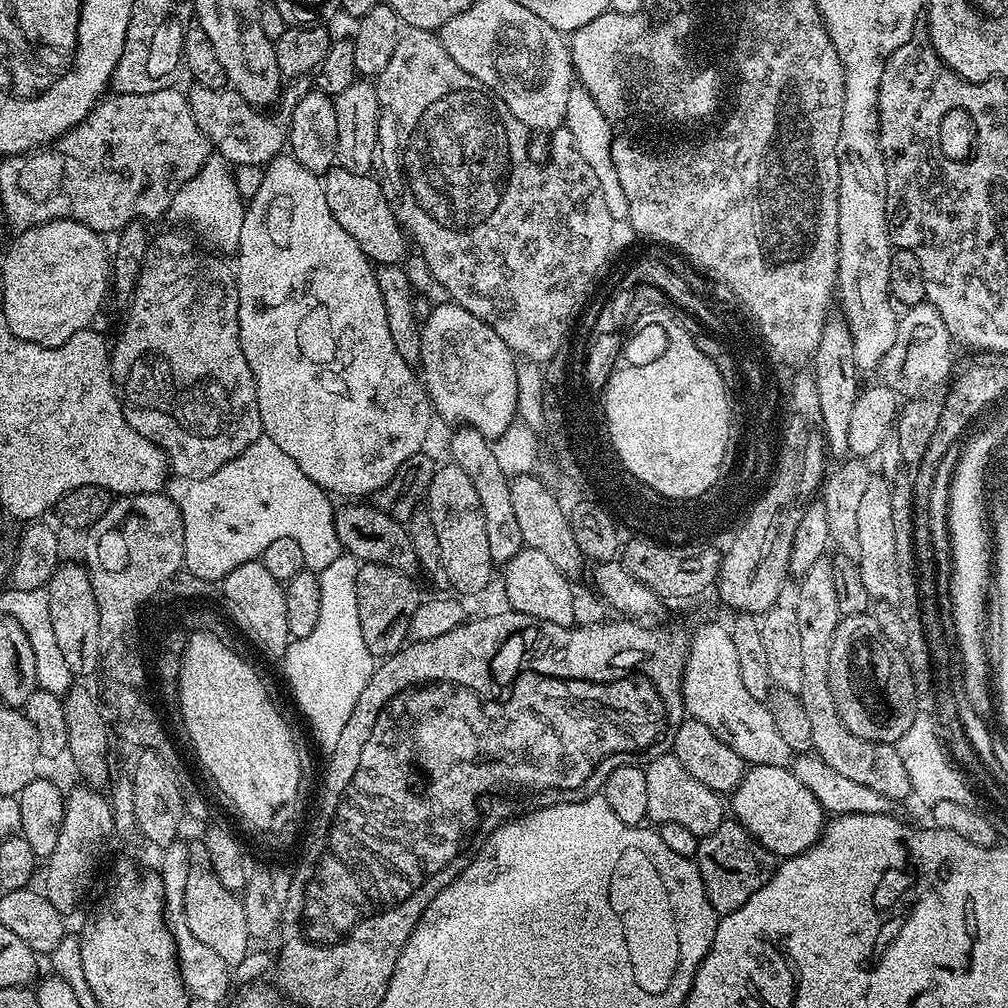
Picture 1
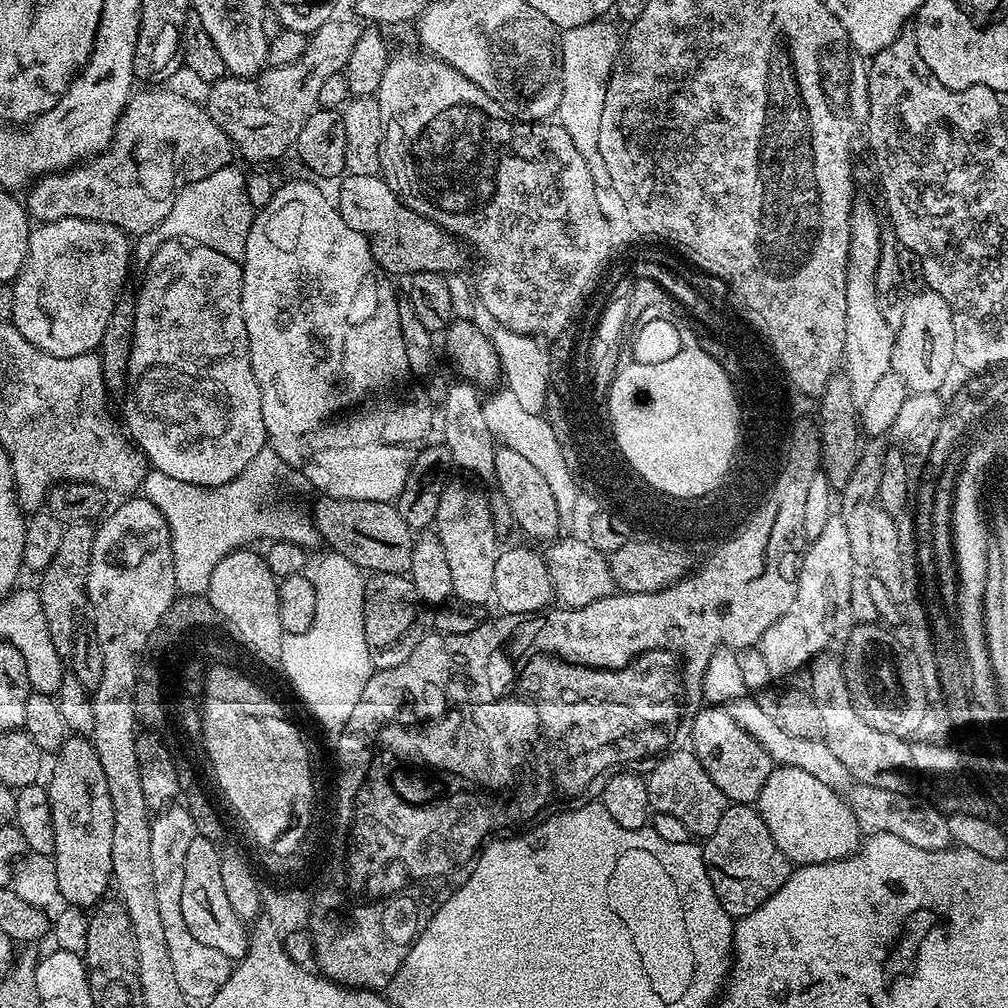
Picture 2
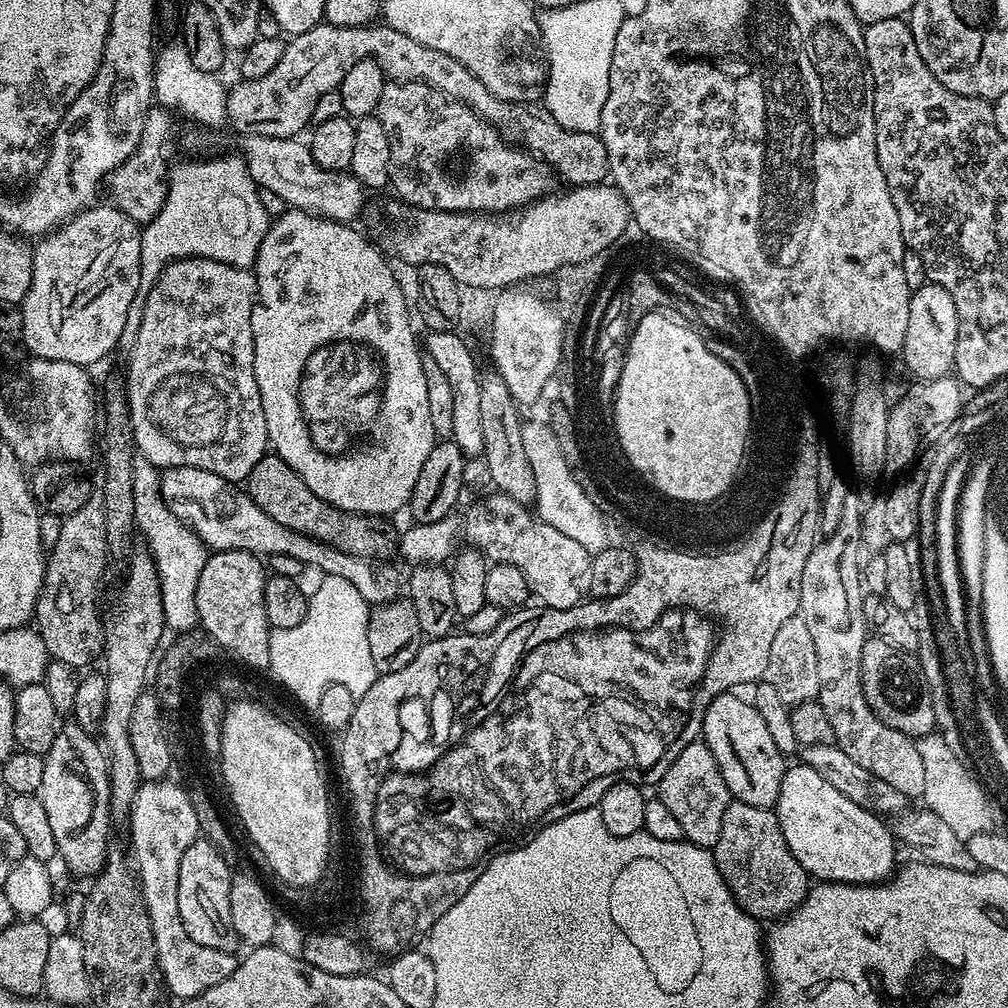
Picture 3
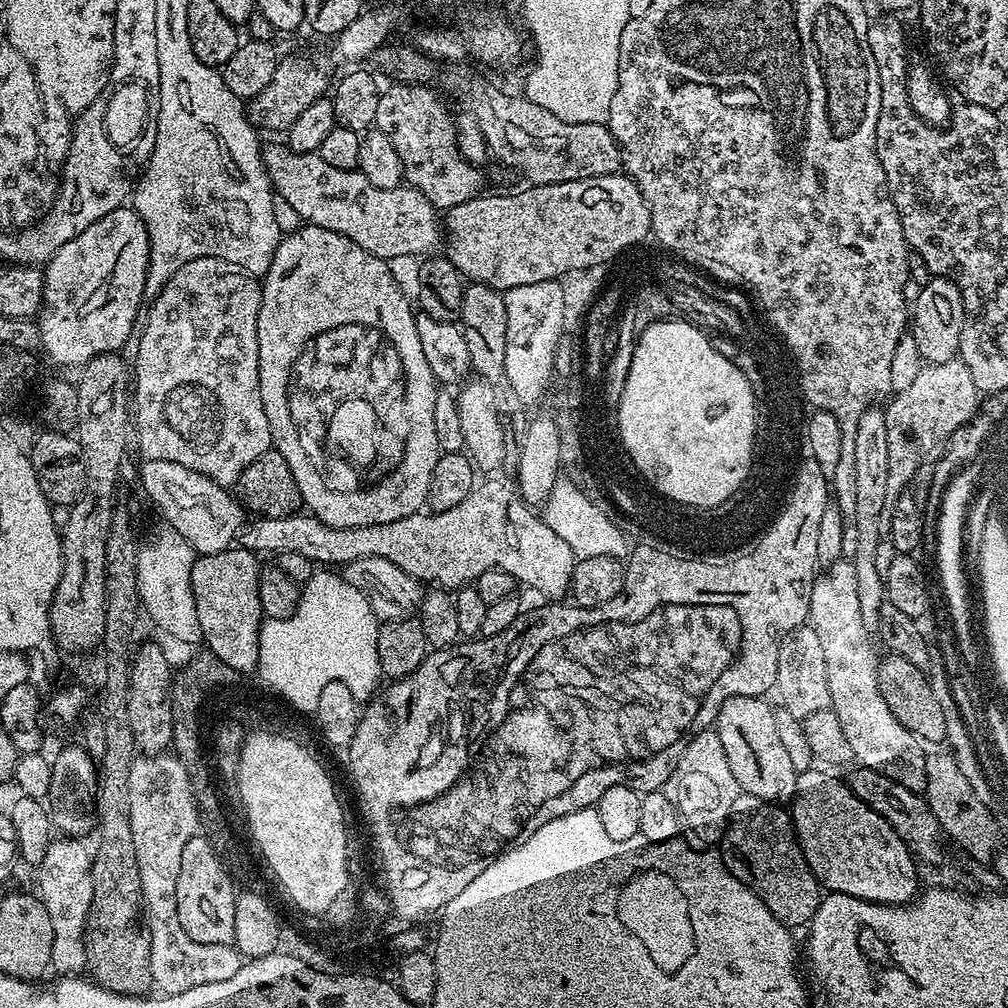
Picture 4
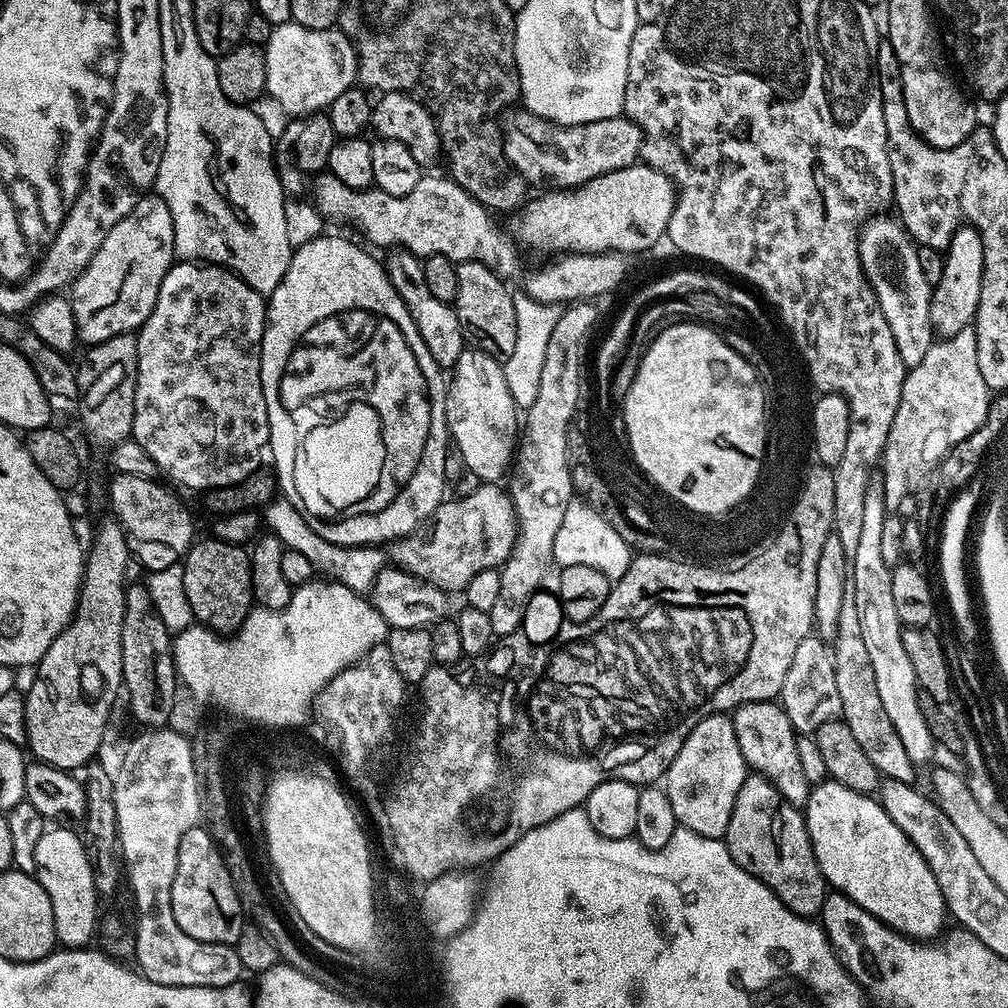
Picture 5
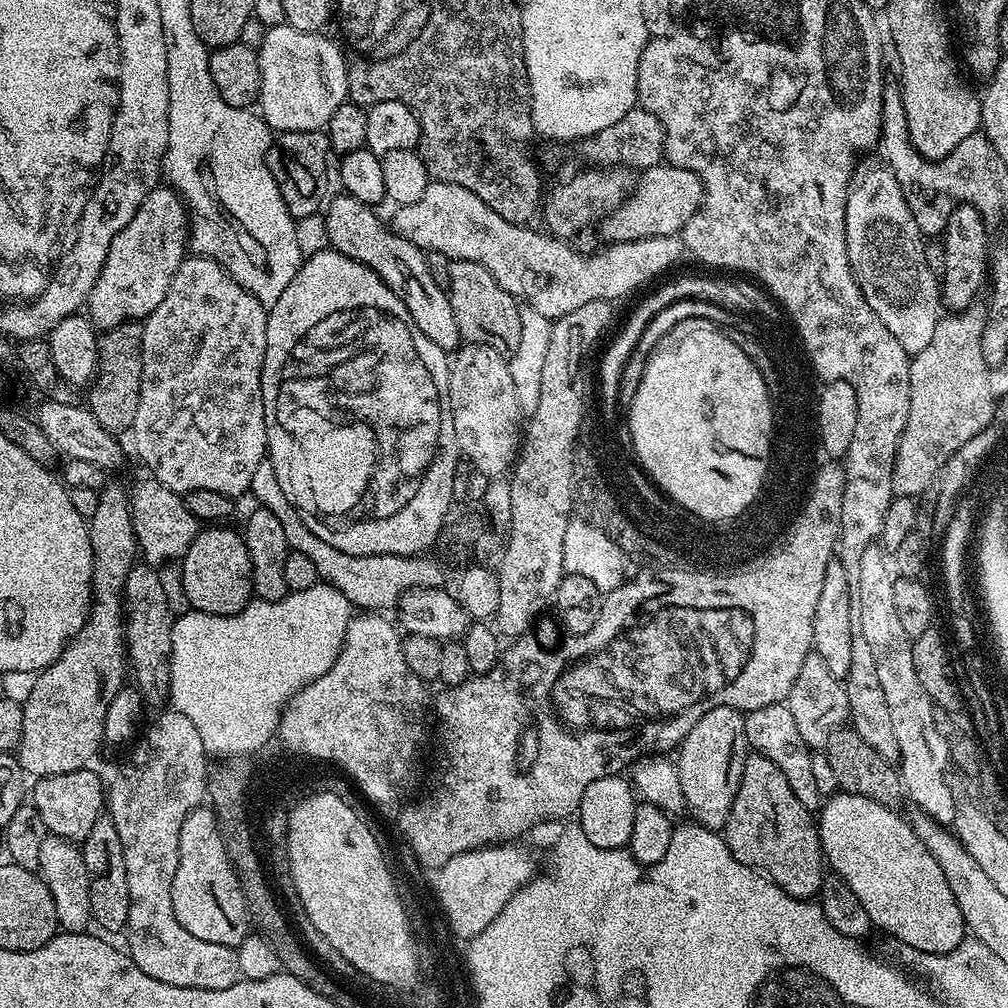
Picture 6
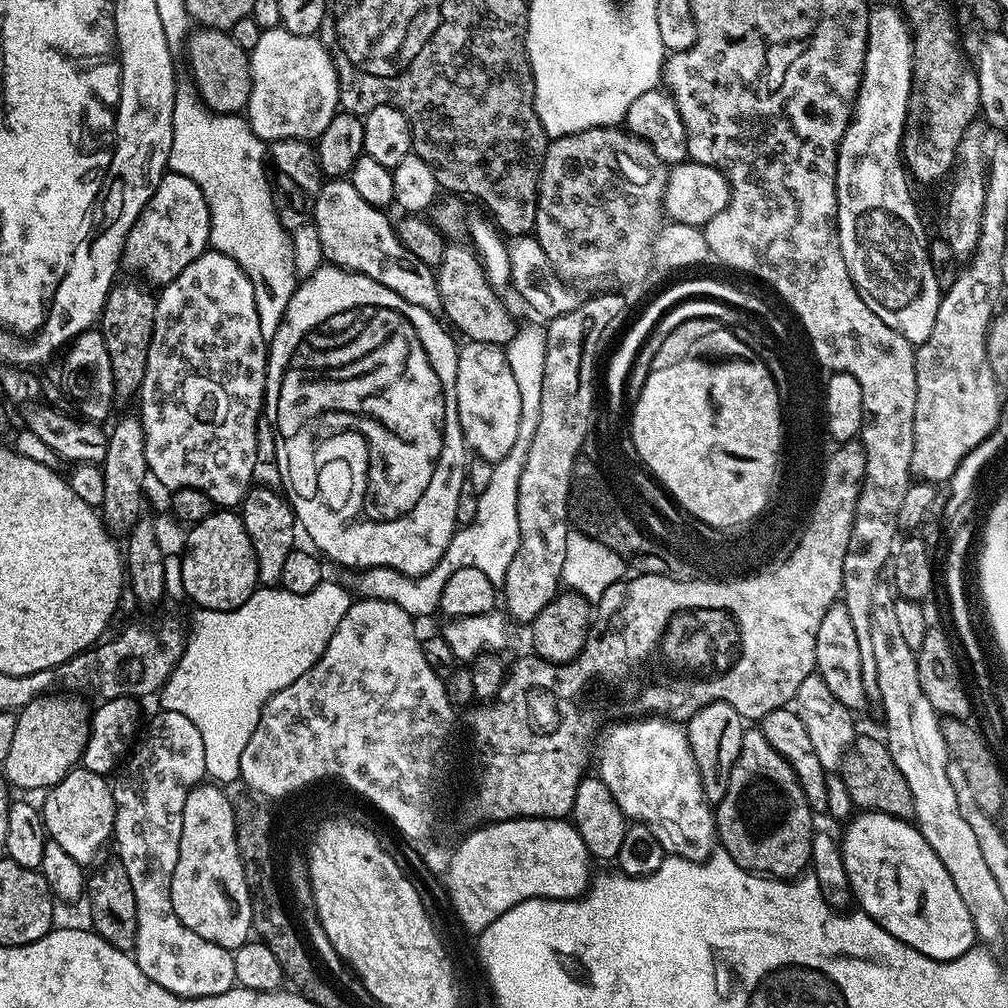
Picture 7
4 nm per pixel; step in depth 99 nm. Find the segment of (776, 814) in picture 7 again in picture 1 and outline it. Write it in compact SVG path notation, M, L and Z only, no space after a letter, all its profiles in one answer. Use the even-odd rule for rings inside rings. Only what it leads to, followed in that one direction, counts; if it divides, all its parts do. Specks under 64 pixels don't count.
M735 818L724 819L714 834L701 836L694 859L706 898L717 917L729 916L738 910L738 906L746 906L752 895L758 894L758 890L770 882L778 867L777 857L766 850L766 846L759 844Z

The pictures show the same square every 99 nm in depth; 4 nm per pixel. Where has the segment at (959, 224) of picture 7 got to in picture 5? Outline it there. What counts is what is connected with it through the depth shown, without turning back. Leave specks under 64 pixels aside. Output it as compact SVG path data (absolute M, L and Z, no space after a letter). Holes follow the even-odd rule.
M962 226L946 249L942 282L934 285L930 298L930 322L937 337L949 338L975 321L984 273L984 247L975 227Z

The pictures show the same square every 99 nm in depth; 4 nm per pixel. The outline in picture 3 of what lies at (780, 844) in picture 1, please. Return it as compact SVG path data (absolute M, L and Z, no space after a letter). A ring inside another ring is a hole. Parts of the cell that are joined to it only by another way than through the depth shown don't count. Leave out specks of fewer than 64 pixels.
M796 762L793 768L792 765L785 767L782 790L778 790L774 811L778 818L778 826L782 826L782 838L786 838L786 846L790 846L790 854L794 854L794 858L798 858L802 870L806 870L813 881L834 884L878 884L889 879L897 867L896 846L898 847L898 844L894 839L893 829L888 824L887 826L884 825L880 821L883 819L877 813L867 812L862 806L857 806L855 802L850 802L850 798L846 798L846 794L838 794L838 790L834 790L834 786L830 786L830 782L826 782L826 778L822 778L822 774L818 774L818 770L814 770L802 762Z

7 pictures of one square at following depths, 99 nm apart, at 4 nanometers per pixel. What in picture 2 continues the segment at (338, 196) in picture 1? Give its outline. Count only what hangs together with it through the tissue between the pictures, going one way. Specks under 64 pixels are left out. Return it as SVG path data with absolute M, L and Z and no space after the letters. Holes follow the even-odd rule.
M345 175L339 181L339 184L340 197L335 197L334 204L340 213L342 222L346 222L346 226L350 226L350 230L354 230L358 234L362 234L362 238L366 238L368 248L372 252L372 257L375 258L385 272L391 274L393 277L405 276L405 278L411 278L417 272L424 271L449 274L448 272L454 271L459 266L461 245L434 222L422 218L417 212L411 212L399 200L391 183L383 175Z

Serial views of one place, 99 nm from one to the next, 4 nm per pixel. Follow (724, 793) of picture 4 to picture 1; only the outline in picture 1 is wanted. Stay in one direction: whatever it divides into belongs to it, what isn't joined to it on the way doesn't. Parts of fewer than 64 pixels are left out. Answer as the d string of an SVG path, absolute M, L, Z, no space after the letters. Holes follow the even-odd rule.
M674 754L659 756L648 761L644 768L646 774L646 810L648 820L653 825L659 826L666 822L678 822L681 826L687 826L695 836L714 834L718 826L726 819L726 804L722 801L721 793L710 790L710 786L702 786L698 778L694 778L678 762Z

